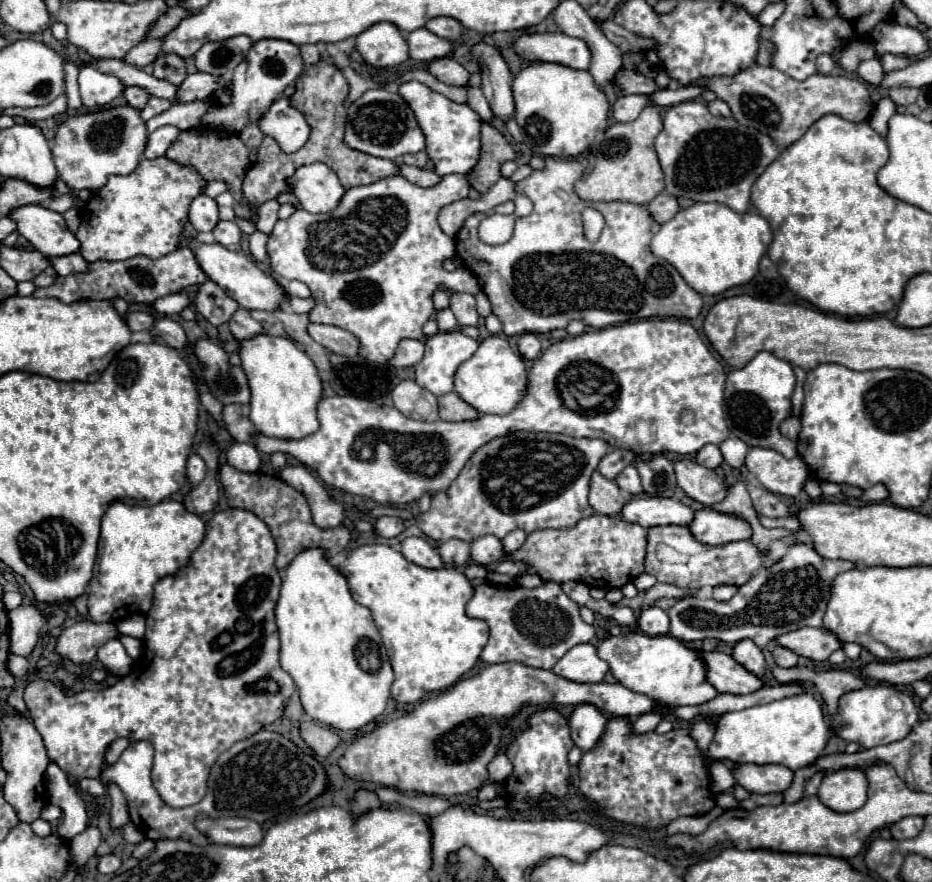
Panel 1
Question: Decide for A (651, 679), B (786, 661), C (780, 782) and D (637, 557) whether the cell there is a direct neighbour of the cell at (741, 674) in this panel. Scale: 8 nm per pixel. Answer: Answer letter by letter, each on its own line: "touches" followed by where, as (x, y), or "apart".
A: touches (706, 674)
B: apart
C: apart
D: apart

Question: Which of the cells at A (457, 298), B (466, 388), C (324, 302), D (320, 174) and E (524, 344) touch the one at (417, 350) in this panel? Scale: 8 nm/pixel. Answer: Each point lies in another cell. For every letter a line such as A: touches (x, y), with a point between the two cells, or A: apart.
A: apart
B: apart
C: touches (401, 341)
D: apart
E: apart

